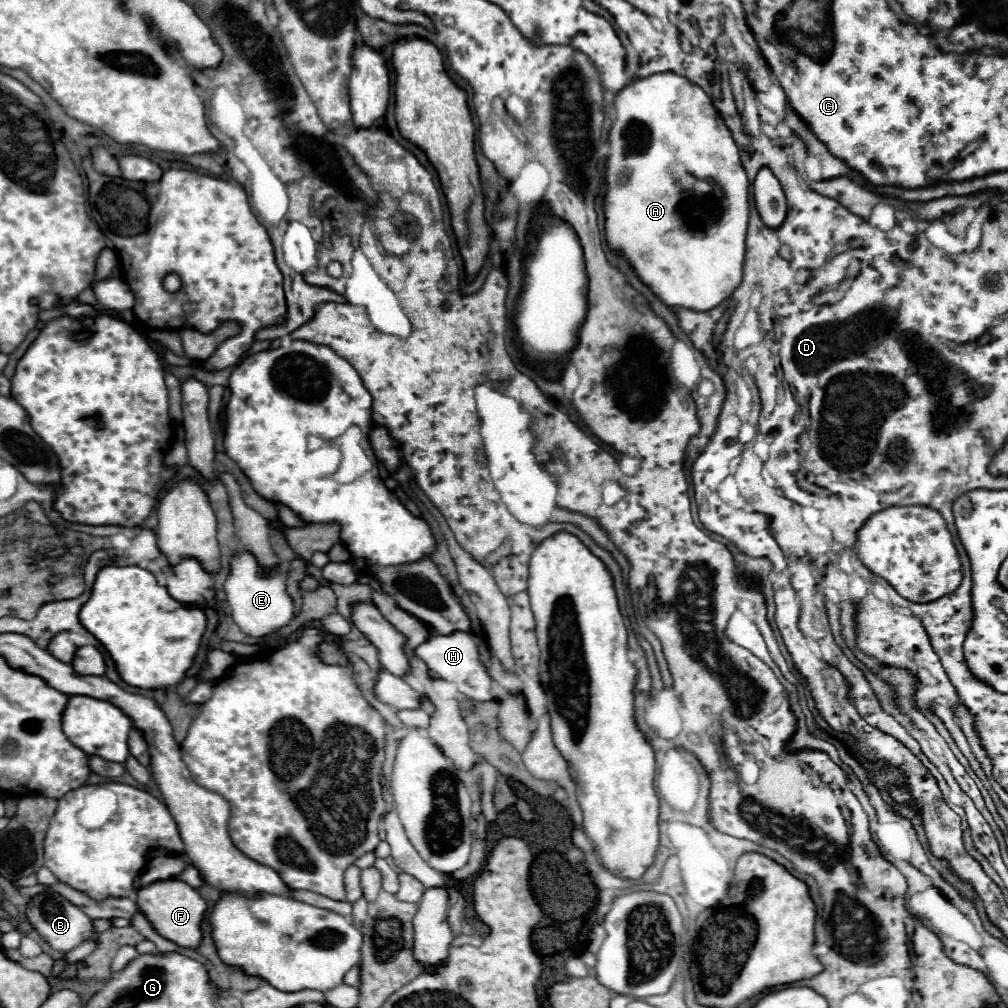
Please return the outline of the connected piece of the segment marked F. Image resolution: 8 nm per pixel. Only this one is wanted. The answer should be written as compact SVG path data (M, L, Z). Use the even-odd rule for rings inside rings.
M177 878L165 880L165 882L153 882L137 892L137 904L139 904L139 910L153 924L153 928L167 940L183 948L197 948L201 944L201 938L203 938L201 922L207 910L207 902L187 882Z

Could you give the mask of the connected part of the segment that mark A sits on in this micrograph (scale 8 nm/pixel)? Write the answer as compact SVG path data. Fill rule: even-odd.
M665 72L665 74L653 74L647 78L639 78L635 82L631 82L629 86L625 86L617 98L615 98L615 112L617 118L613 122L611 134L609 134L609 158L607 158L607 182L609 182L609 192L605 196L605 230L607 230L607 242L611 248L617 248L625 254L625 258L633 264L635 272L639 274L639 278L667 304L673 308L691 308L691 310L711 310L715 306L719 306L725 298L729 298L733 294L733 290L741 284L743 278L743 262L745 262L745 234L747 234L747 222L749 222L749 182L747 182L747 174L741 166L739 160L739 150L737 144L731 138L729 128L723 124L721 114L717 112L717 108L713 106L711 98L703 92L703 88L699 88L697 84L689 82L687 78L673 74L673 72ZM683 164L695 178L707 180L711 182L711 190L707 190L703 196L695 194L695 192L685 192L679 188L679 184L675 182L673 176L673 166Z

